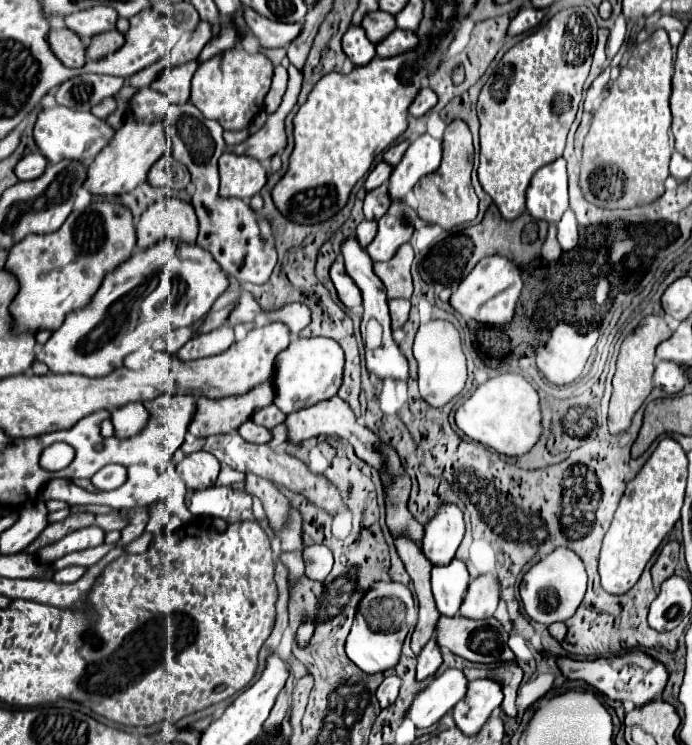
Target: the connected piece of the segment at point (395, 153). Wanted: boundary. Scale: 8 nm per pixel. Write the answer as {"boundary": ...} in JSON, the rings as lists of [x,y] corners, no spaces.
{"boundary":[[[402,141],[402,143],[398,143],[398,145],[392,145],[392,147],[384,153],[384,159],[382,159],[382,161],[388,163],[390,167],[396,167],[396,165],[400,163],[406,147],[408,147],[408,141]]]}

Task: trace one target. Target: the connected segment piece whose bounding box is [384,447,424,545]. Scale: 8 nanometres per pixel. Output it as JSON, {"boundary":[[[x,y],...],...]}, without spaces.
{"boundary":[[[386,447],[384,453],[388,457],[388,473],[392,475],[392,487],[386,491],[386,523],[394,537],[412,535],[412,539],[416,539],[416,543],[420,545],[420,535],[424,535],[424,527],[410,515],[406,507],[410,493],[408,475],[404,475],[400,459],[392,447]]]}

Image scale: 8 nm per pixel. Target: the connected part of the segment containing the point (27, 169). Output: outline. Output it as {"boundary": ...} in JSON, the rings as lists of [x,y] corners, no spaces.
{"boundary":[[[32,153],[32,155],[26,155],[22,157],[16,167],[14,167],[14,173],[20,181],[30,181],[30,179],[36,179],[40,177],[40,173],[44,173],[46,169],[46,159],[40,155],[40,153]]]}

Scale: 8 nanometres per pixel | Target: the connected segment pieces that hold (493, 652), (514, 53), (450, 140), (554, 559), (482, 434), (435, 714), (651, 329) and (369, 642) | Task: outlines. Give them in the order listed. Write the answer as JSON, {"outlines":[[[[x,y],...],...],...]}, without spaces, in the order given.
{"outlines":[[[[440,615],[436,623],[436,643],[440,647],[450,649],[454,655],[460,655],[476,663],[506,663],[514,659],[514,653],[508,647],[508,633],[494,617],[478,621],[478,619],[466,619],[462,615],[454,615],[454,617]]],[[[576,7],[562,9],[552,19],[548,19],[544,27],[526,35],[520,43],[516,43],[510,51],[504,53],[494,73],[488,77],[488,81],[480,91],[476,107],[480,119],[478,179],[482,189],[492,197],[502,217],[508,221],[516,219],[526,209],[526,187],[532,175],[550,161],[556,161],[556,157],[562,157],[566,135],[570,131],[570,125],[576,117],[582,99],[582,87],[588,77],[590,63],[588,63],[588,51],[572,51],[576,59],[568,63],[568,47],[564,47],[564,39],[568,39],[568,23],[572,23],[572,19],[576,19]]],[[[456,119],[452,121],[442,139],[442,163],[440,167],[432,173],[420,179],[414,187],[414,195],[418,199],[418,217],[428,223],[436,223],[442,229],[452,229],[456,225],[474,221],[478,215],[478,197],[474,193],[474,187],[470,183],[470,173],[472,173],[472,157],[474,157],[474,147],[472,147],[472,135],[470,129],[464,121]]],[[[556,547],[550,555],[542,557],[536,565],[532,565],[524,573],[520,589],[518,589],[524,611],[528,613],[530,619],[544,623],[544,625],[566,621],[580,607],[584,593],[586,593],[586,581],[588,581],[588,575],[584,571],[582,559],[566,547]]],[[[514,373],[498,375],[482,383],[456,411],[456,425],[470,439],[508,457],[520,457],[532,451],[544,431],[536,389],[522,375]]],[[[446,669],[436,681],[422,689],[408,709],[408,719],[414,721],[416,727],[426,729],[434,725],[442,715],[452,711],[452,707],[464,699],[468,689],[468,679],[462,669]]],[[[648,315],[648,317],[644,317],[640,321],[636,331],[630,333],[622,341],[618,363],[616,363],[616,373],[614,373],[614,379],[612,379],[614,391],[612,391],[610,415],[608,415],[610,433],[626,431],[630,427],[630,423],[632,423],[634,413],[642,407],[644,399],[650,395],[650,391],[652,391],[652,373],[654,373],[654,351],[656,351],[658,343],[666,341],[670,335],[672,335],[672,331],[668,329],[666,321],[660,315]]],[[[396,581],[374,583],[358,605],[350,635],[346,639],[346,655],[366,673],[392,669],[400,659],[404,637],[416,625],[416,617],[418,611],[414,605],[414,597],[406,585]]]]}

